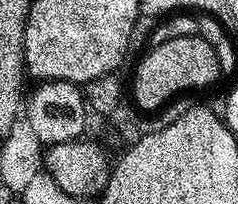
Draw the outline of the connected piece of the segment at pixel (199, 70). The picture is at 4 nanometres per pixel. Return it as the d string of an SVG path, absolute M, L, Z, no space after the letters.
M181 36L167 40L158 46L149 46L141 55L141 63L133 74L133 98L141 110L157 110L176 94L188 90L201 90L222 77L221 65L215 56L215 48L200 36Z

